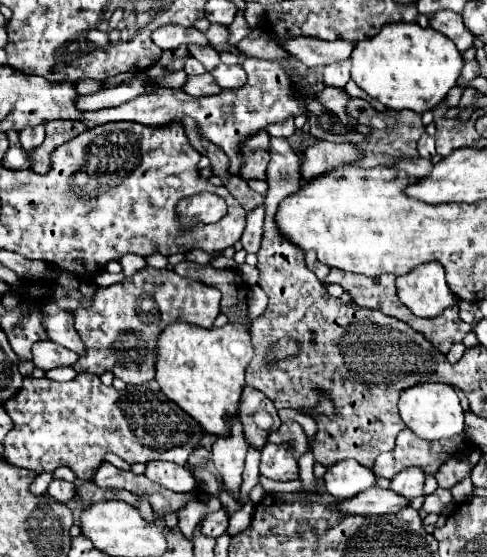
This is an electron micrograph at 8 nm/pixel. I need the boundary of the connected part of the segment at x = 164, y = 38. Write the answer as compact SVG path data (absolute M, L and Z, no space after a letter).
M177 24L159 26L157 30L153 30L151 38L163 50L175 50L175 48L185 46L189 42L199 44L199 46L205 46L207 44L207 36L201 30L197 30L193 26L187 28L187 26L177 26Z

